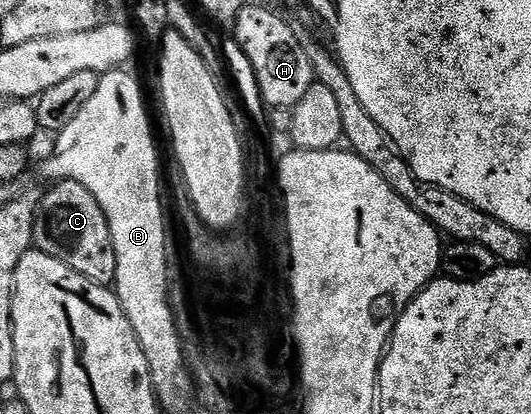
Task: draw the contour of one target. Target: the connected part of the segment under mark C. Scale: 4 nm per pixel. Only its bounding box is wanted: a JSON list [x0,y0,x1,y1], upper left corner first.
[34,179,116,286]

